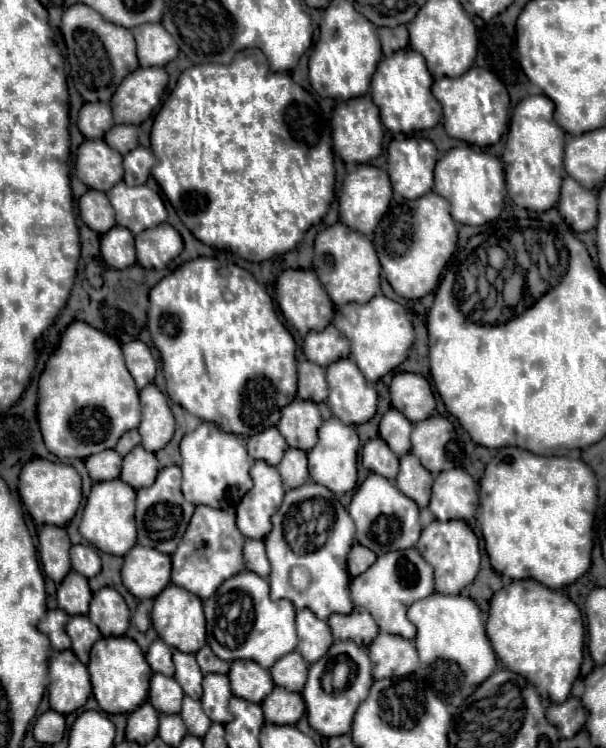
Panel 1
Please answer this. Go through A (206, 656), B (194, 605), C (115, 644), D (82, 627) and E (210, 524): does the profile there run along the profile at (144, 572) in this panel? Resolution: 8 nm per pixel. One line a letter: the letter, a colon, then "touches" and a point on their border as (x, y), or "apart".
A: apart
B: touches (161, 591)
C: apart
D: apart
E: touches (171, 568)

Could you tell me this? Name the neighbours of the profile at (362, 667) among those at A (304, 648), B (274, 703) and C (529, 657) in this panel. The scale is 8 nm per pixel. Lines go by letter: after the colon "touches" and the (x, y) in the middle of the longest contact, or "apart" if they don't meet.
A: touches (323, 655)
B: touches (304, 702)
C: apart

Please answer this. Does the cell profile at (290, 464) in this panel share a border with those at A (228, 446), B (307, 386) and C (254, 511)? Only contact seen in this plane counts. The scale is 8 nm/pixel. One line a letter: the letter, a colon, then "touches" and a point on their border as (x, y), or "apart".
A: apart
B: apart
C: touches (280, 478)

